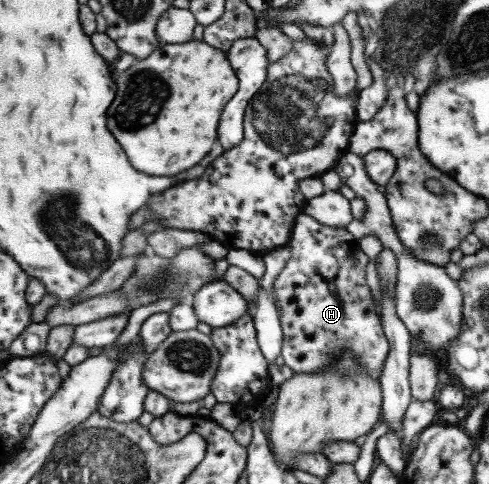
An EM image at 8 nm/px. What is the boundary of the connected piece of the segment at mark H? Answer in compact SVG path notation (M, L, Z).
M305 213L299 216L295 228L292 230L291 237L291 242L288 246L292 247L292 256L288 260L288 266L284 268L282 274L276 280L275 290L273 290L273 297L277 300L276 306L278 306L281 326L284 332L283 351L281 352L281 356L284 358L283 361L294 374L315 373L316 371L327 369L344 351L350 351L359 360L359 367L364 369L371 377L378 379L388 352L388 343L383 335L379 318L375 314L374 301L364 279L364 268L366 268L368 258L359 250L357 241L354 240L343 225L318 223L311 215L306 215Z

